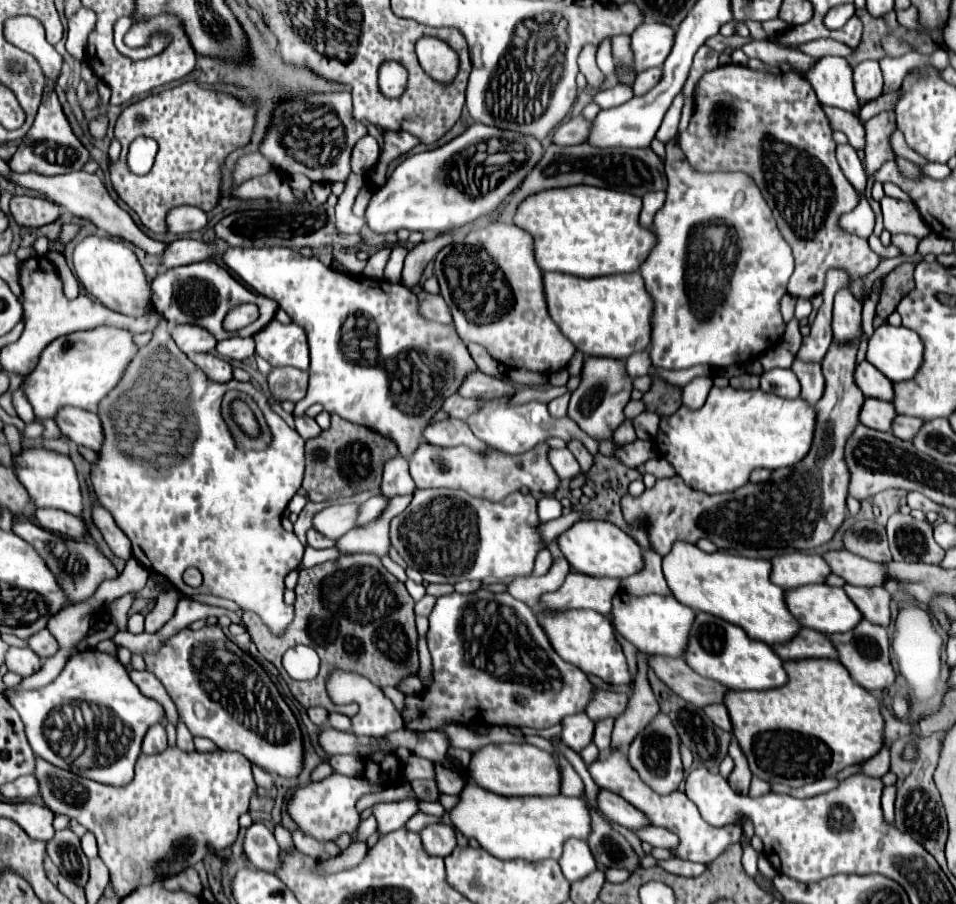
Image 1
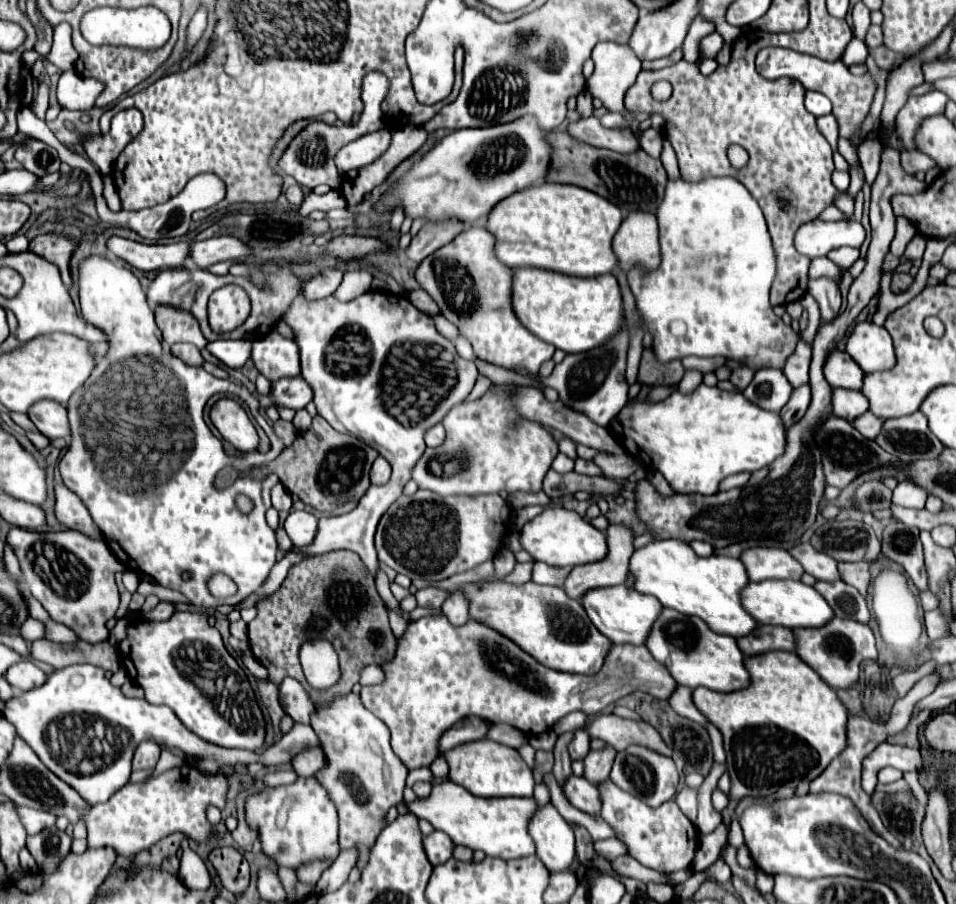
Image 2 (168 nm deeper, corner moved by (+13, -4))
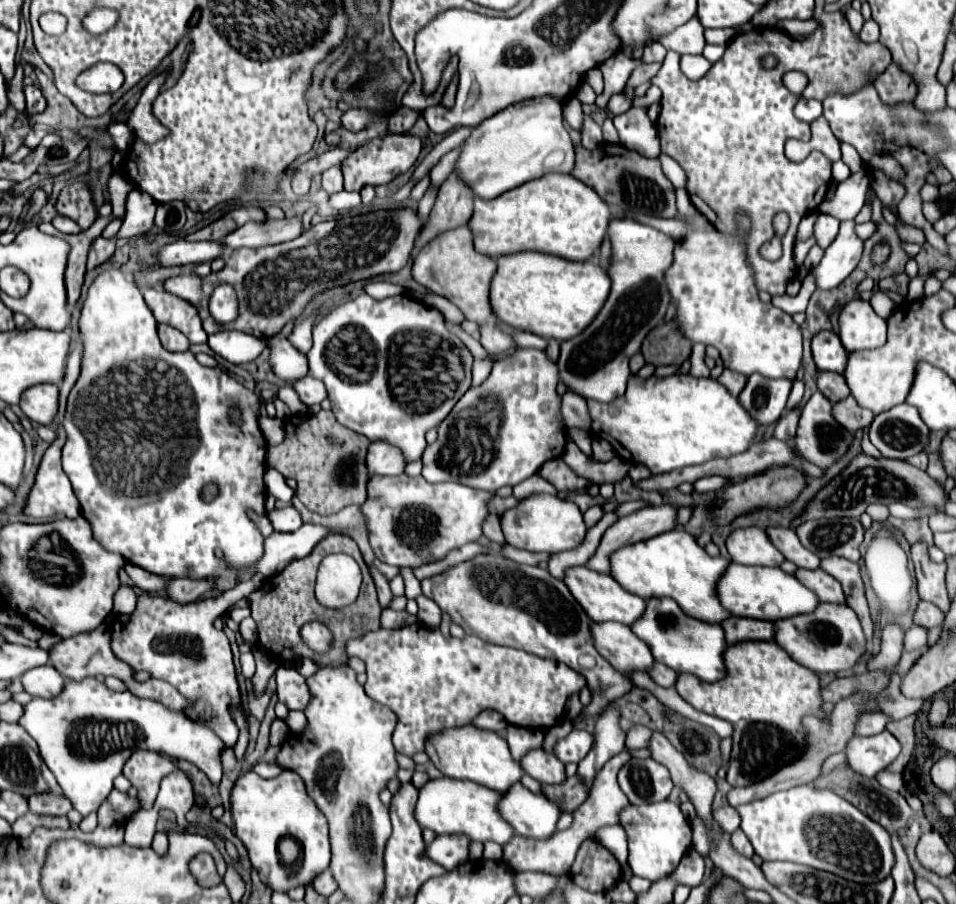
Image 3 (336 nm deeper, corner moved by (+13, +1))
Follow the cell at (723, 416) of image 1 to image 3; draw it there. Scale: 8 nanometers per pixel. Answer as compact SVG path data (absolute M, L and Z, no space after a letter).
M691 374L667 378L651 376L647 380L631 376L627 392L621 398L609 404L597 404L595 400L589 400L587 404L593 420L591 434L595 438L607 440L619 458L631 464L643 464L651 470L651 474L671 472L675 468L705 464L713 458L729 458L741 454L749 450L759 428L757 420L749 416L741 402L735 396L731 396L731 392L723 384L719 384L713 378L693 378Z

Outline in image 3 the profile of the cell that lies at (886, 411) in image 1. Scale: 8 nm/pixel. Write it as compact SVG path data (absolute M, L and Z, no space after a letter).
M819 372L817 374L817 388L829 402L839 402L851 394L847 382L843 376L837 376L835 372Z

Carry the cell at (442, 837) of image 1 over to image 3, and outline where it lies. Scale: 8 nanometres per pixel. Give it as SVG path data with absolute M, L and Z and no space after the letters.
M441 834L427 846L427 856L445 870L463 864L469 854L469 838L457 834Z

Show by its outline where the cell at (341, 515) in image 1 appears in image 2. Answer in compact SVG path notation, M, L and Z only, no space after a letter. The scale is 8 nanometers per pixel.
M291 511L285 519L285 533L293 545L307 545L317 533L317 517L307 511Z

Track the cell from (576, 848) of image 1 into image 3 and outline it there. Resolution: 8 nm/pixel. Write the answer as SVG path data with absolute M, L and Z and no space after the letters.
M515 784L501 802L501 814L517 828L517 834L533 840L547 840L557 832L561 810L543 794L533 794L523 784Z

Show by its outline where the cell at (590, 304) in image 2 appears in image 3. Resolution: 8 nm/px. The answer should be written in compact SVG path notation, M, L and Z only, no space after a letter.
M519 252L517 256L497 258L497 266L497 276L493 278L491 288L491 300L497 318L517 330L527 330L547 340L555 338L559 342L565 342L579 336L597 318L611 290L611 280L597 262L569 264L567 260L557 260L557 256L545 256L539 252Z

